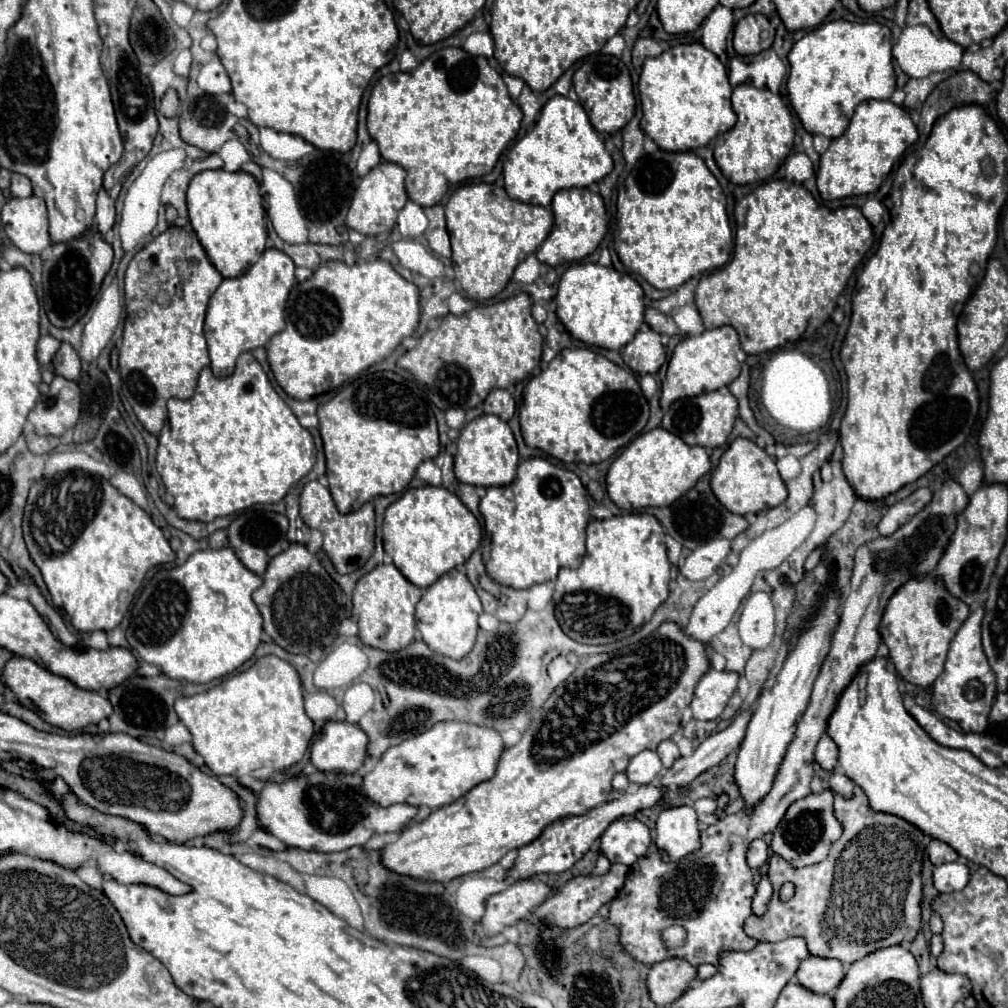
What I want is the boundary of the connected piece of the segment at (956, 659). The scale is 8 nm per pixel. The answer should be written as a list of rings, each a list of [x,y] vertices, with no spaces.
[[[983,606],[971,612],[965,624],[959,628],[955,638],[951,640],[945,670],[935,680],[933,690],[931,690],[931,696],[933,696],[931,704],[937,710],[937,714],[961,724],[965,732],[987,730],[987,714],[989,714],[989,708],[993,704],[995,690],[997,690],[995,674],[981,648],[981,618],[983,618]]]

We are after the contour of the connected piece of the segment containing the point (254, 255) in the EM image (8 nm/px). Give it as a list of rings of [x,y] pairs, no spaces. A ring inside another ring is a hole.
[[[203,170],[193,176],[187,190],[187,204],[191,202],[191,226],[205,248],[211,264],[225,276],[241,276],[247,266],[257,262],[265,250],[267,228],[265,208],[259,182],[247,172]]]

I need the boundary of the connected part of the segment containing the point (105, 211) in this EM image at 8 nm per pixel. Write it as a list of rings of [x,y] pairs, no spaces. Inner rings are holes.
[[[101,188],[97,196],[97,214],[95,214],[95,224],[101,234],[107,234],[109,228],[115,224],[115,200],[109,196],[105,188]]]

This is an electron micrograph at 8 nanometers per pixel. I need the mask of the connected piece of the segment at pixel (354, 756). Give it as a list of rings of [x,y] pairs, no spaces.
[[[327,722],[311,746],[311,762],[321,772],[357,772],[367,754],[369,736],[349,722]]]

